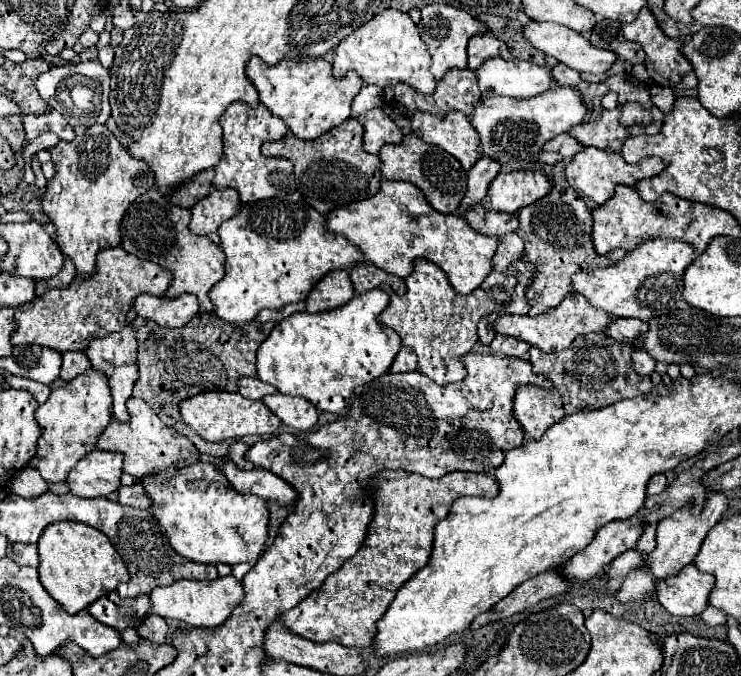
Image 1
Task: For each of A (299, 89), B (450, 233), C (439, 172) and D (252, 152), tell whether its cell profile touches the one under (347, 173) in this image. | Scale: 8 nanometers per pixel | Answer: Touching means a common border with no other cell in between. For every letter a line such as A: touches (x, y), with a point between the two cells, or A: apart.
A: touches (320, 135)
B: touches (357, 201)
C: touches (379, 167)
D: touches (280, 157)

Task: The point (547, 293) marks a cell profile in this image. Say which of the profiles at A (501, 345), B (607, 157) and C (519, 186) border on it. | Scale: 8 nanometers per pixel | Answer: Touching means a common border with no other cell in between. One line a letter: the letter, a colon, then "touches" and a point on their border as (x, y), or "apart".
A: apart
B: touches (575, 190)
C: touches (536, 199)

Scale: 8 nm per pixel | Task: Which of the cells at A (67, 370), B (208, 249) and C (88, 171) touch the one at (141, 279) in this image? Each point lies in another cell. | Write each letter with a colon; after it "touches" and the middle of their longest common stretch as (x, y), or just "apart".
A: touches (73, 350)
B: touches (151, 261)
C: touches (95, 262)

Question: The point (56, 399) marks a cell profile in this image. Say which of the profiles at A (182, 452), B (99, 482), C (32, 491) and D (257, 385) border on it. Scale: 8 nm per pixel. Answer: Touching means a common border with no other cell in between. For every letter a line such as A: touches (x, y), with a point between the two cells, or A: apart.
A: touches (103, 431)
B: touches (77, 462)
C: touches (41, 476)
D: apart

